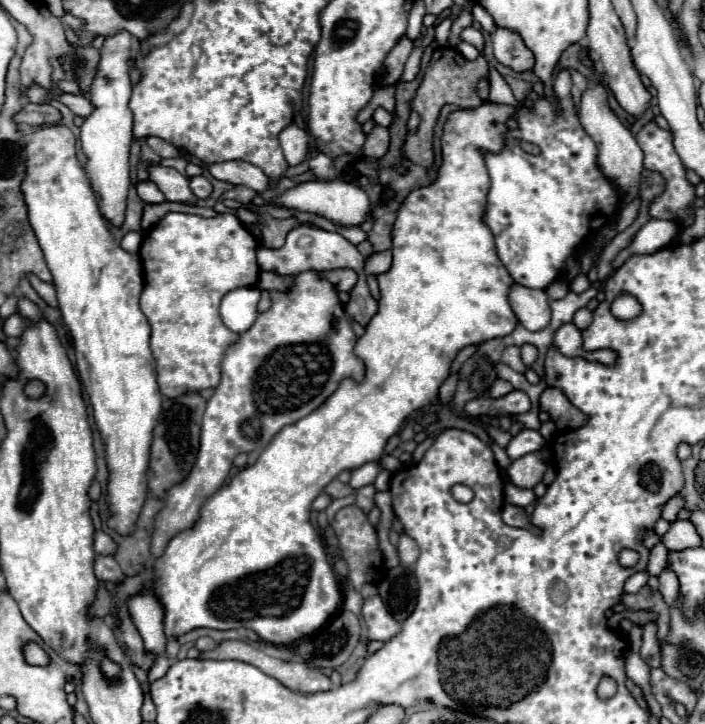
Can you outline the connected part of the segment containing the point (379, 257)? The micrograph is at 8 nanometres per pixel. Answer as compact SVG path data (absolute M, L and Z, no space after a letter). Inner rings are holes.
M386 250L386 252L376 252L376 254L372 254L372 256L366 260L364 272L378 276L378 274L386 272L386 270L390 268L390 264L392 264L392 252L390 252L390 250Z

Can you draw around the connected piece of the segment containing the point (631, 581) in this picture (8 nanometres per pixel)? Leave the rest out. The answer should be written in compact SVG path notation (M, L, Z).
M638 572L638 574L634 574L632 578L628 578L628 580L626 580L624 592L626 592L626 594L638 594L638 592L644 588L644 584L648 582L646 578L648 578L648 574L646 574L646 572Z

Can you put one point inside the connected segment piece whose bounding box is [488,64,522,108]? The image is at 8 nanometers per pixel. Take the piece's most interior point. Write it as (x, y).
(500, 92)

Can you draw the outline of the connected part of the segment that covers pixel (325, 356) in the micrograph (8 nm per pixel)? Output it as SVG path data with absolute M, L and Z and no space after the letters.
M302 272L296 276L294 286L286 292L272 292L272 306L268 312L258 314L254 326L240 334L238 342L234 342L226 358L222 362L222 380L208 400L208 408L202 420L202 434L200 434L200 450L196 464L190 476L168 490L166 508L156 516L156 532L152 534L152 554L158 558L166 548L168 540L190 528L198 520L200 506L222 486L226 480L232 460L236 454L262 450L276 432L284 426L298 422L312 410L316 410L340 384L342 378L352 376L356 380L362 378L362 362L354 356L356 334L352 332L350 322L346 320L344 308L338 300L336 288L328 280L320 280L316 272Z

